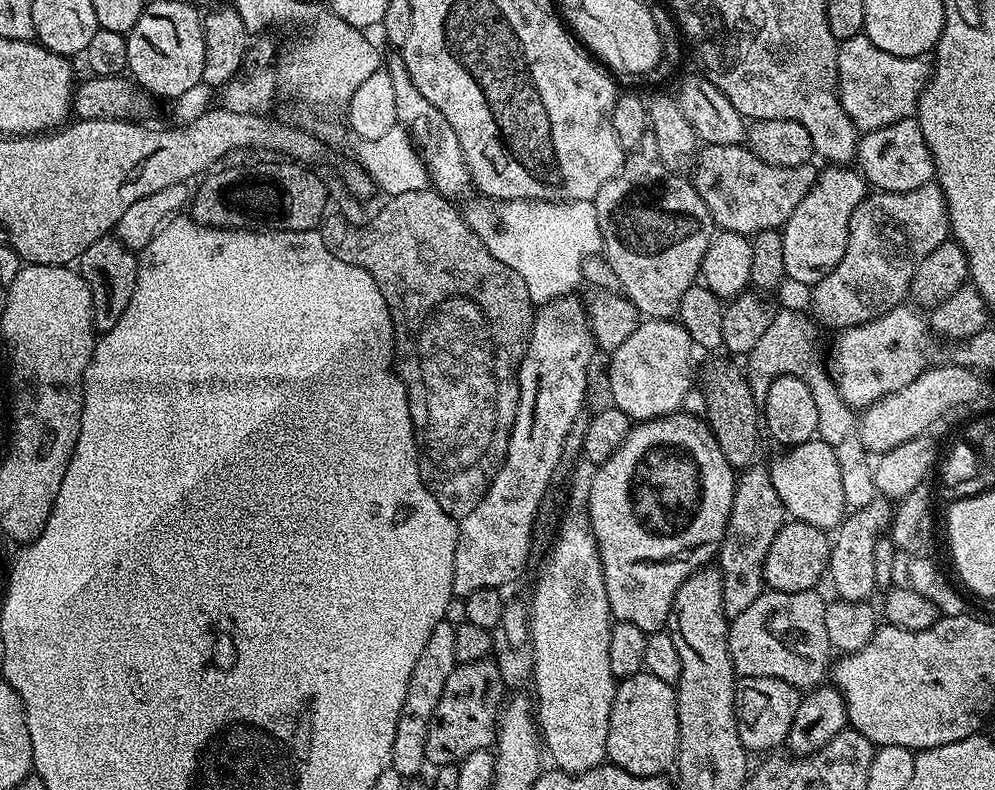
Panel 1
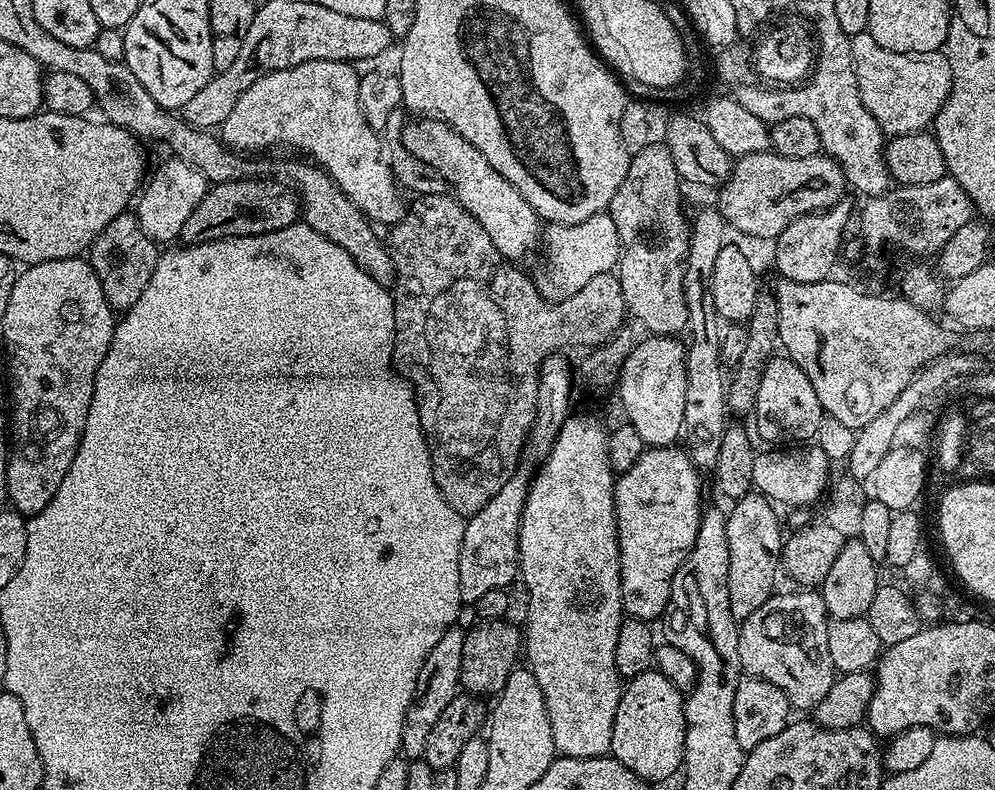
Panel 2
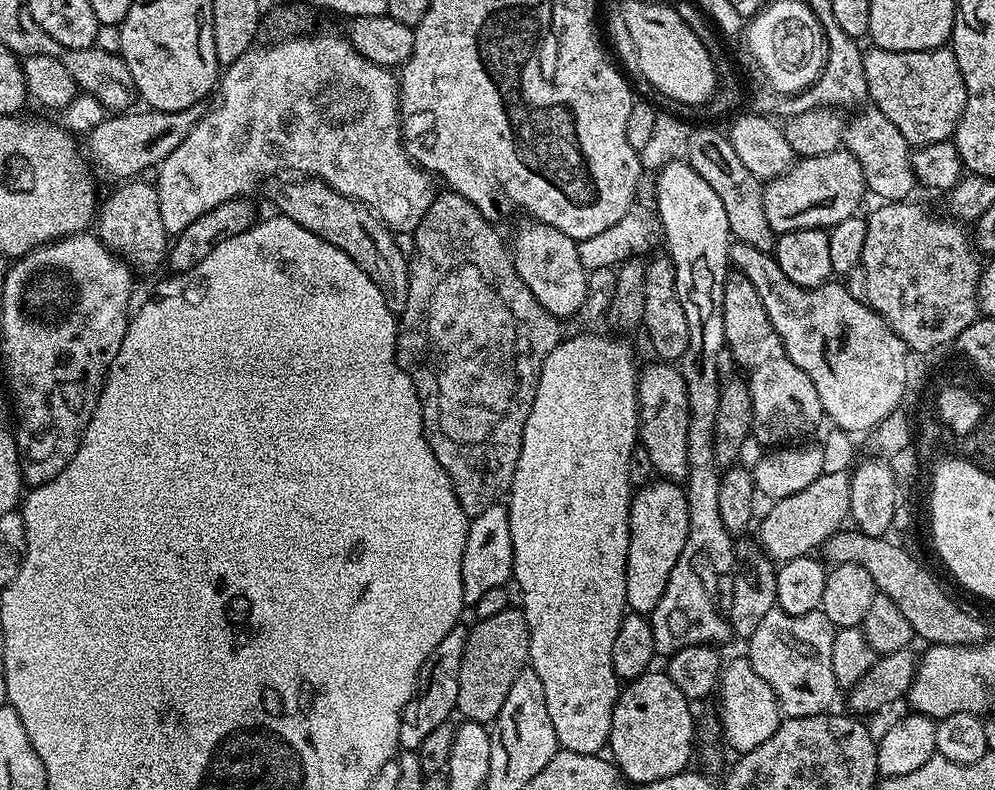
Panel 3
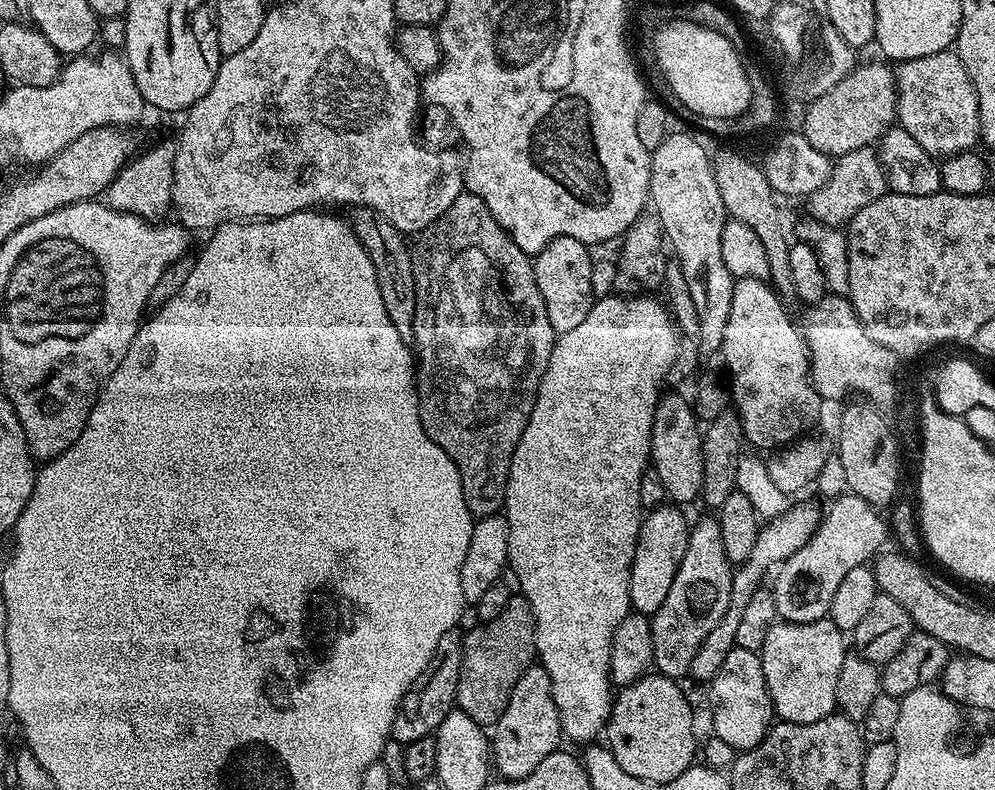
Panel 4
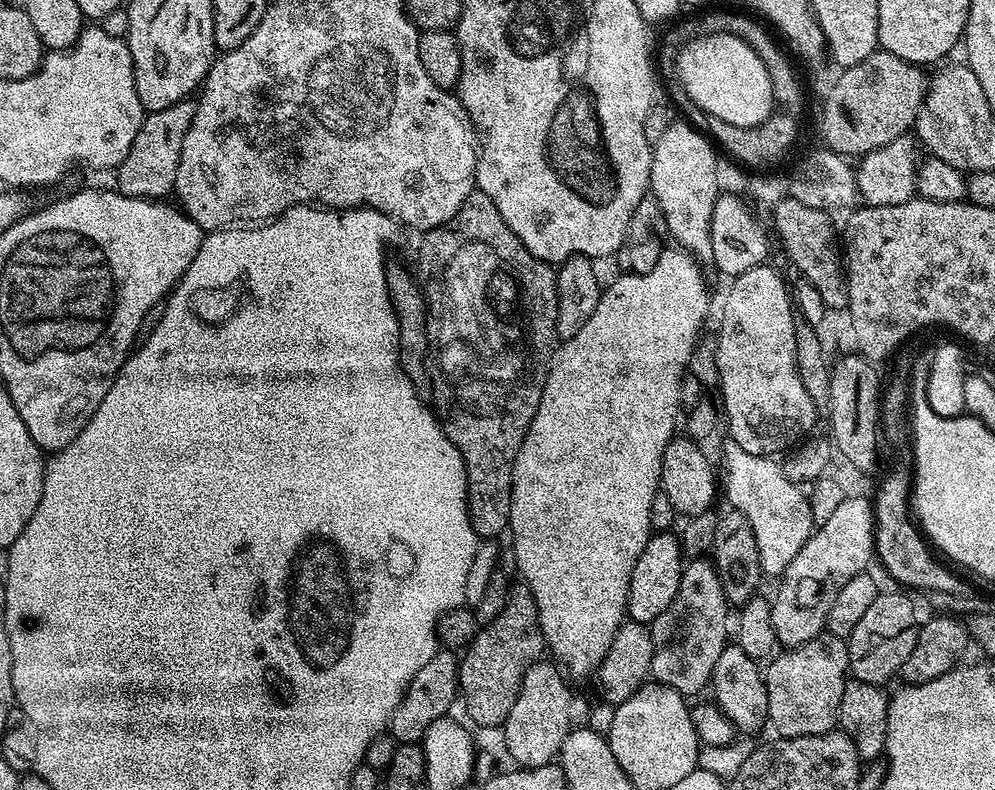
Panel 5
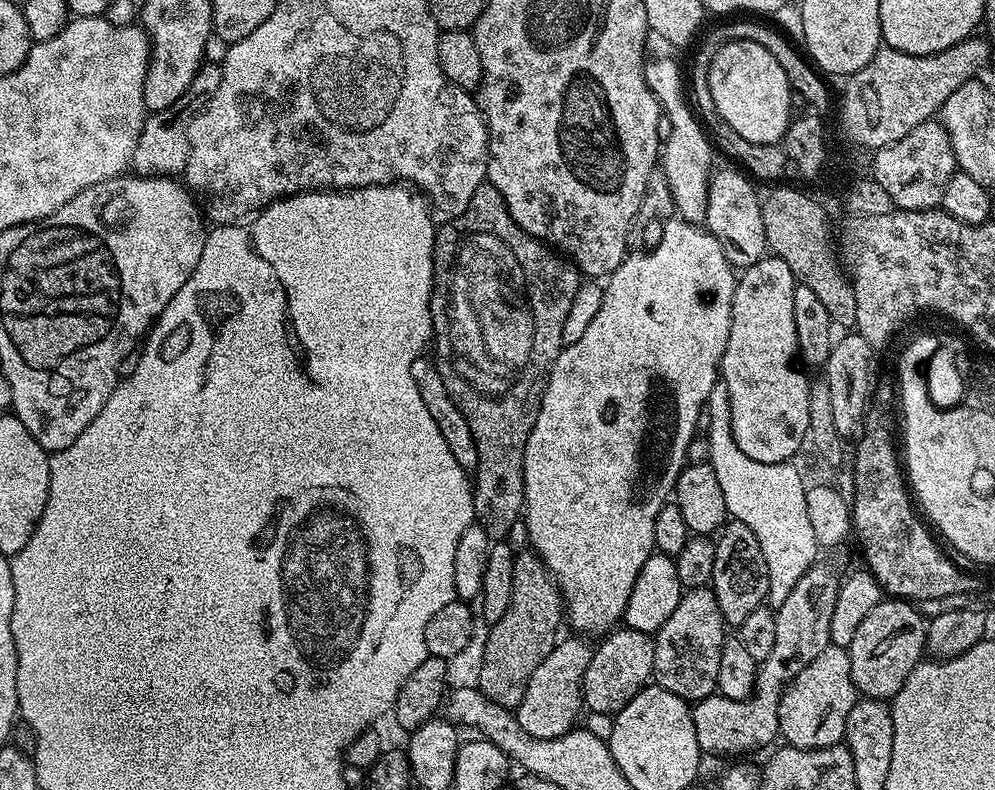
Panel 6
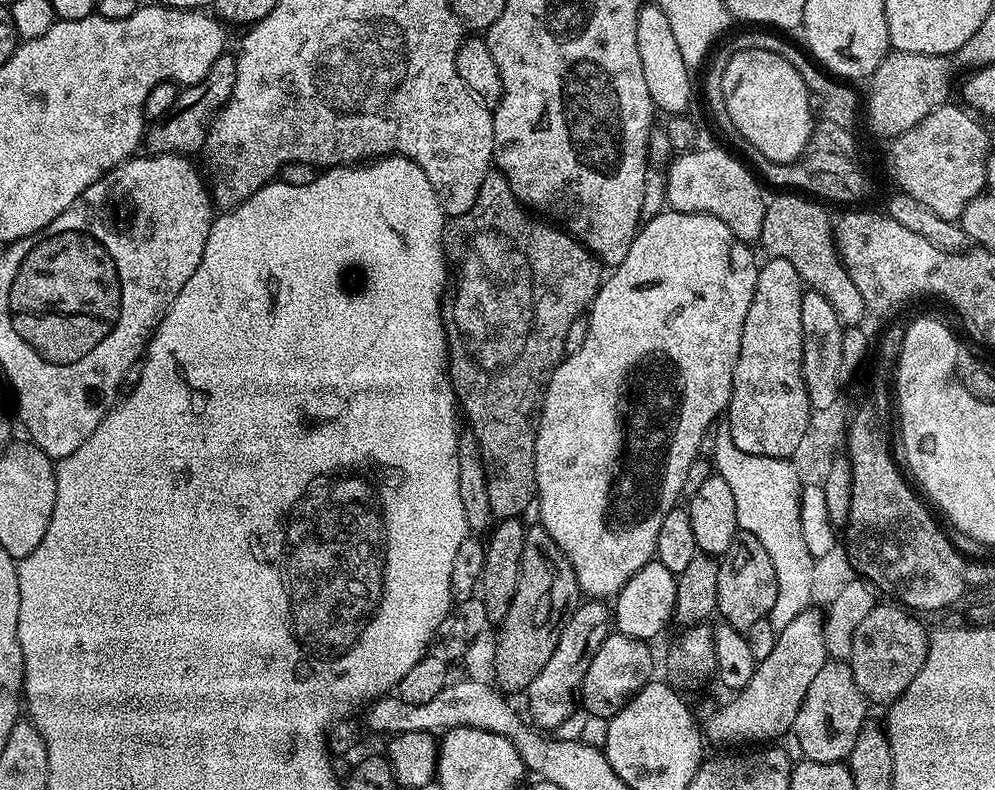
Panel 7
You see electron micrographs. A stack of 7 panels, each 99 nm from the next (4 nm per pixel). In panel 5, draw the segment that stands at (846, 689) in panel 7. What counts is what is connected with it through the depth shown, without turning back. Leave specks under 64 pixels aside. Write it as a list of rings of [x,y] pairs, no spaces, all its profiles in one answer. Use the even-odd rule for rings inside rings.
[[[821,634],[802,646],[773,655],[768,666],[767,723],[770,728],[772,724],[777,737],[822,734],[837,727],[842,690],[850,679],[848,645],[841,637]]]

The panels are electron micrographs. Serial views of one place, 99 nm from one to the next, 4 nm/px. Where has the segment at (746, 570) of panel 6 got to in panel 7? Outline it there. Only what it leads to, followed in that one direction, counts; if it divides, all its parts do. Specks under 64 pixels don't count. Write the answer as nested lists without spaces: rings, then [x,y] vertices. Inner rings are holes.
[[[737,531],[734,542],[719,557],[718,592],[716,612],[725,624],[745,633],[754,622],[768,619],[778,597],[778,579],[774,574],[773,562],[766,554],[765,546],[754,534]]]

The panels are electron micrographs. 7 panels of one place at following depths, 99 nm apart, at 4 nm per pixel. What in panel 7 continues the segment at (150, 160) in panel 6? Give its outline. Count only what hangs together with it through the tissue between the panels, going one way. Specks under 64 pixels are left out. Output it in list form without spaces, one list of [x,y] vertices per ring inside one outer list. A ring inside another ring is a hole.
[[[225,54],[214,62],[210,74],[197,84],[189,84],[183,90],[177,91],[174,106],[166,110],[166,114],[155,117],[146,128],[146,148],[152,154],[175,152],[177,154],[199,153],[208,137],[208,125],[212,117],[220,111],[234,90],[236,81],[236,56]]]

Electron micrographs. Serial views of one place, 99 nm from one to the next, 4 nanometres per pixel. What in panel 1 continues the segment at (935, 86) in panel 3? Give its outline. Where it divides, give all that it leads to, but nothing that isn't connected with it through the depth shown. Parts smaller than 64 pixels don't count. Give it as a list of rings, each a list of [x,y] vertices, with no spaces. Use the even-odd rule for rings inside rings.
[[[866,35],[841,40],[838,44],[836,67],[836,92],[842,102],[842,110],[851,118],[861,133],[873,132],[882,126],[916,116],[918,93],[930,72],[927,59],[903,60],[901,56],[878,50]]]

